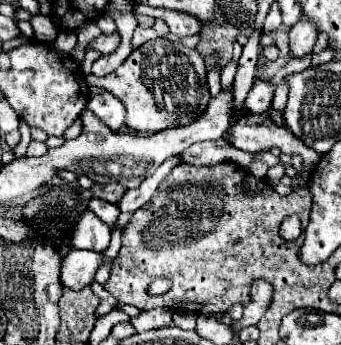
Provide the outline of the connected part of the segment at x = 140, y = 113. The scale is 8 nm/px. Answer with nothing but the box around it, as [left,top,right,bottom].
[100,37,210,135]

